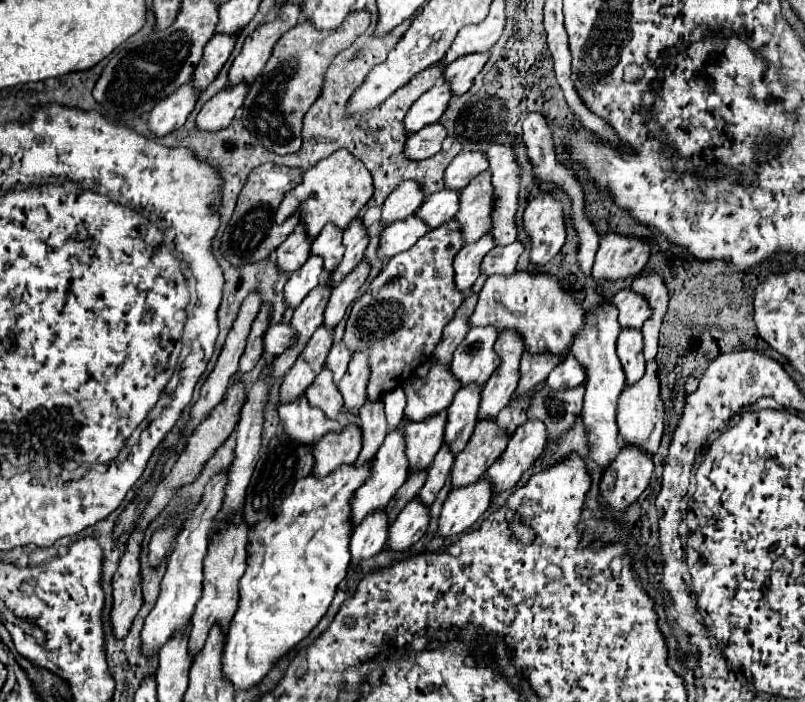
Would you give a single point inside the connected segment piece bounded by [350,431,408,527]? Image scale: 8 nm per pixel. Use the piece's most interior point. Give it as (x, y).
(388, 471)

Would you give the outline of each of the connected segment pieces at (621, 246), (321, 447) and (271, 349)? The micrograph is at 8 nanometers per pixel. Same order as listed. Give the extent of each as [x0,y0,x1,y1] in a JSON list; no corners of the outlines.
[[592,233,648,281],[314,425,362,477],[262,325,294,355]]

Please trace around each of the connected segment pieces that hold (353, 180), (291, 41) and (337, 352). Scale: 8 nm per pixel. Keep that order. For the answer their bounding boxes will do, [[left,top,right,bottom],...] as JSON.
[[276,149,374,239],[244,13,370,155],[324,341,352,383]]

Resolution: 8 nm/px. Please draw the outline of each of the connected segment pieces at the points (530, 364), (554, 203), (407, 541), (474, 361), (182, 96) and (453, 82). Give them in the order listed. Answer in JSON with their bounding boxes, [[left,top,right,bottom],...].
[[514,353,560,397],[522,195,566,267],[386,499,428,553],[450,327,500,387],[148,83,198,137],[444,51,490,97]]

